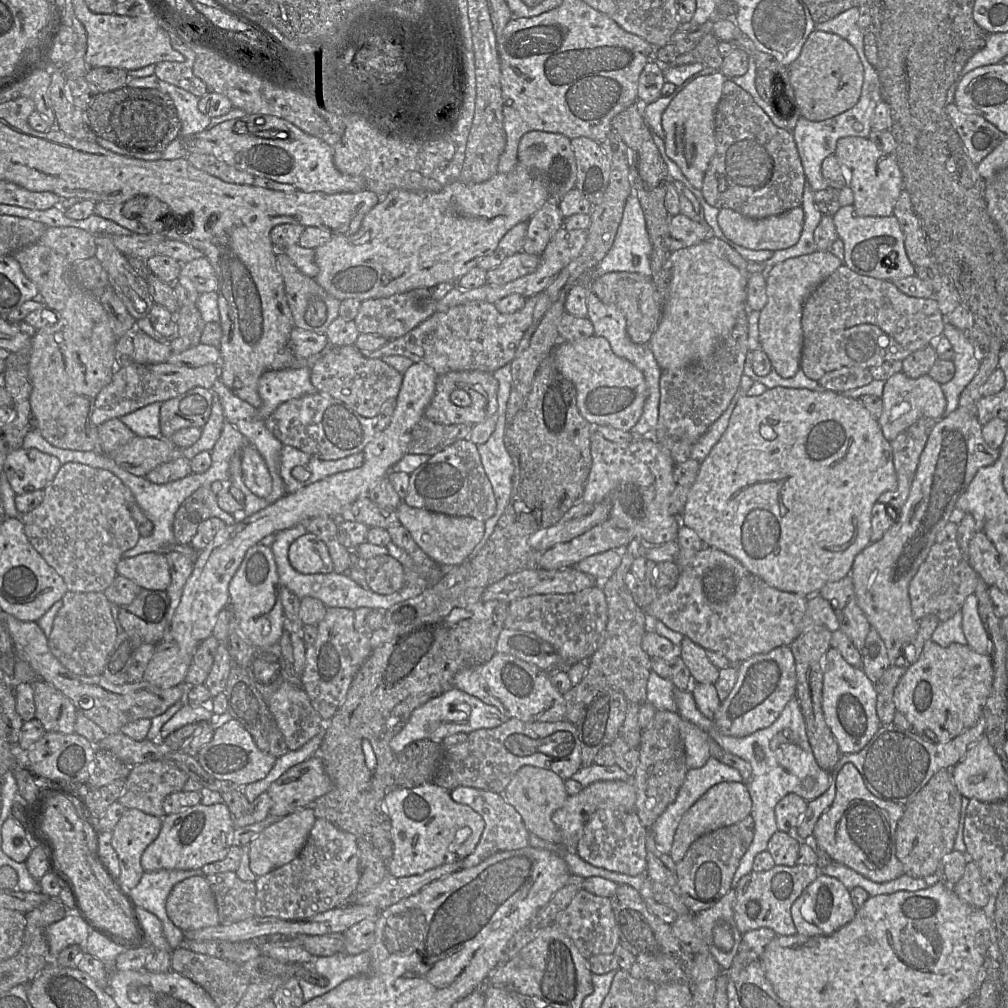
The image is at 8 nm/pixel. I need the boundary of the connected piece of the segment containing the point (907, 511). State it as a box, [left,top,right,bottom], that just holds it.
[851,407,999,667]

